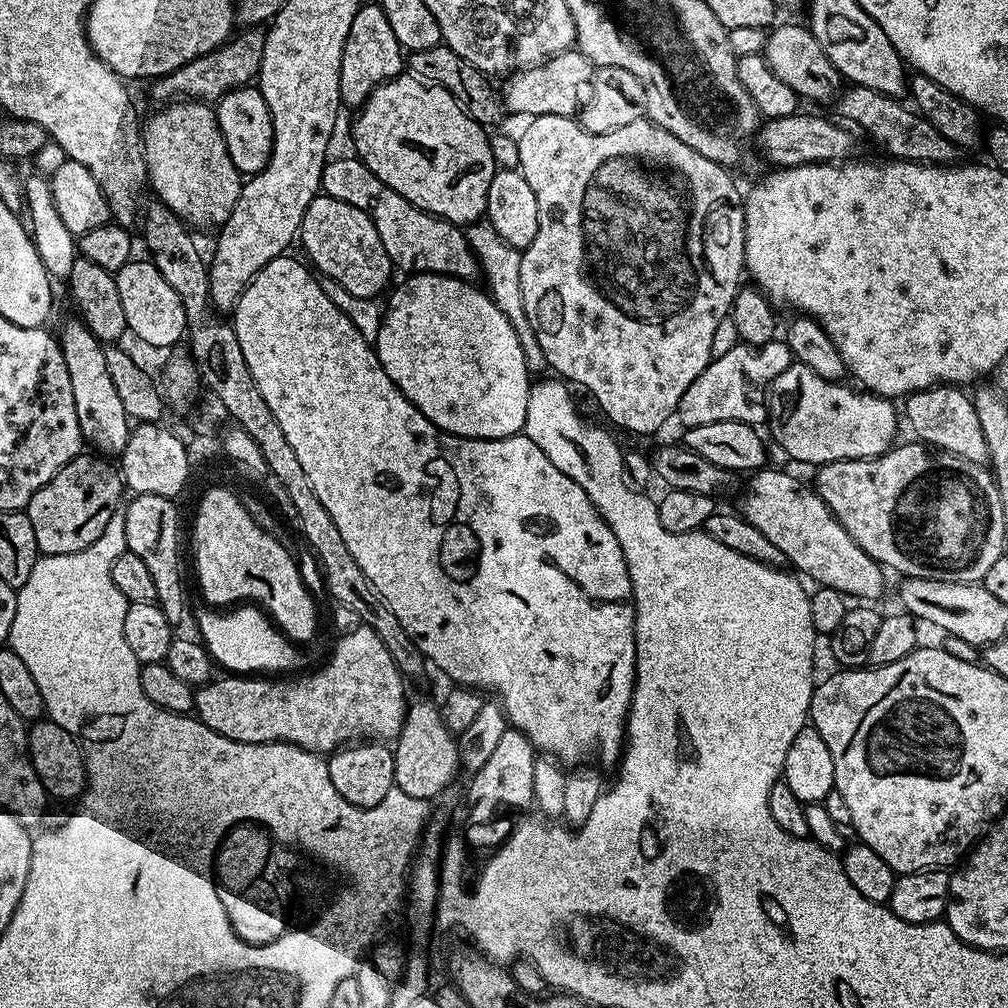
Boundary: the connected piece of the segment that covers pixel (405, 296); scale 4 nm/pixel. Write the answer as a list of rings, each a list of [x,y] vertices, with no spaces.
[[[421,272],[407,277],[408,280],[388,300],[387,311],[383,313],[378,338],[374,341],[376,357],[382,362],[382,370],[402,390],[402,394],[441,432],[448,432],[451,436],[464,436],[468,440],[501,440],[507,436],[515,436],[525,427],[528,418],[528,390],[530,387],[530,373],[526,354],[522,354],[522,342],[518,342],[518,334],[514,334],[514,326],[510,326],[510,318],[498,310],[491,295],[483,287],[475,288],[475,283],[460,280],[457,276],[441,276],[438,272]]]

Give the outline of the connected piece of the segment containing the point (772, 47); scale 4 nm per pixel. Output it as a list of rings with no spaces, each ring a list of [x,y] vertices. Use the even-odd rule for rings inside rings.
[[[803,23],[779,24],[768,32],[768,41],[764,43],[762,53],[770,70],[774,70],[774,74],[778,74],[778,78],[782,78],[782,82],[786,82],[786,86],[790,86],[797,97],[835,101],[842,91],[842,77],[834,70],[834,62],[826,58],[826,50],[818,46],[818,38],[814,38],[811,28]]]

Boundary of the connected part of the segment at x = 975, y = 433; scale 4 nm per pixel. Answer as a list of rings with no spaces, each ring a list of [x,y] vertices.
[[[937,386],[921,392],[913,392],[903,401],[902,412],[908,415],[908,424],[916,431],[915,439],[942,452],[949,452],[975,464],[987,465],[988,447],[978,423],[978,414],[972,405],[972,397],[960,386]]]

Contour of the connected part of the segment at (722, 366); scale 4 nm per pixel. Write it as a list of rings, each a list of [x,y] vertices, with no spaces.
[[[774,339],[761,348],[751,348],[748,344],[742,343],[736,344],[722,357],[713,359],[708,364],[708,368],[702,370],[702,374],[698,374],[698,378],[694,378],[694,382],[690,382],[690,390],[686,390],[686,394],[682,394],[680,399],[678,420],[684,423],[685,429],[706,426],[706,422],[742,422],[753,426],[763,425],[768,418],[767,398],[774,378],[778,374],[782,374],[782,370],[786,370],[793,362],[792,351],[788,348],[787,343],[781,342],[779,339]]]

